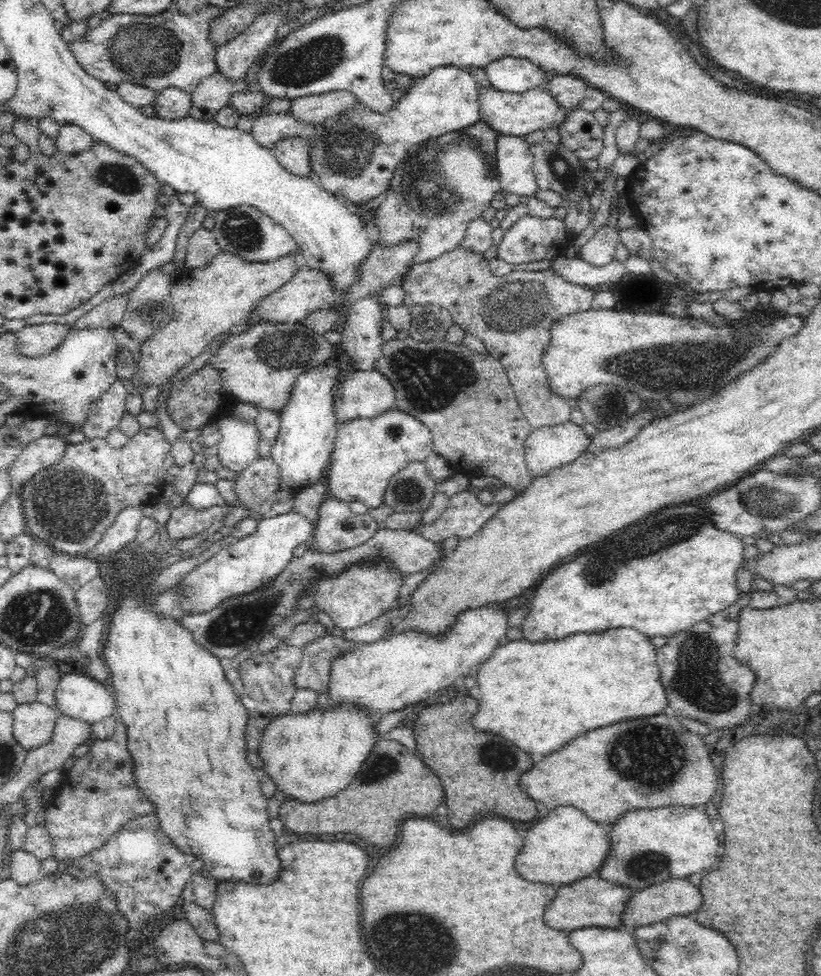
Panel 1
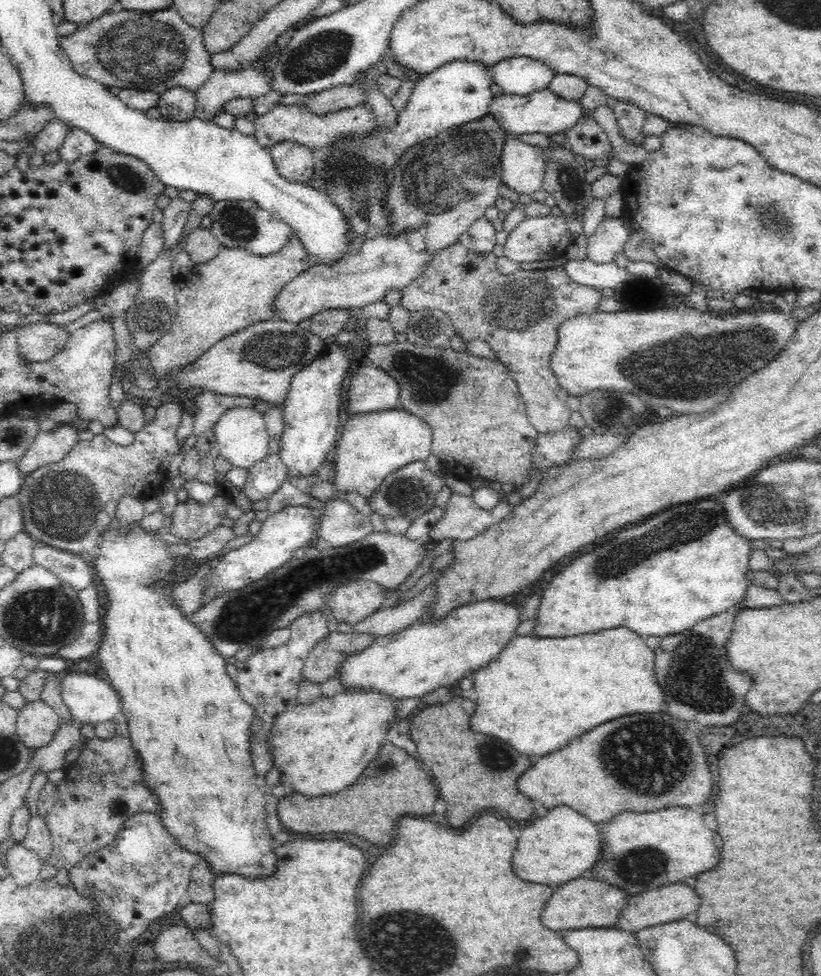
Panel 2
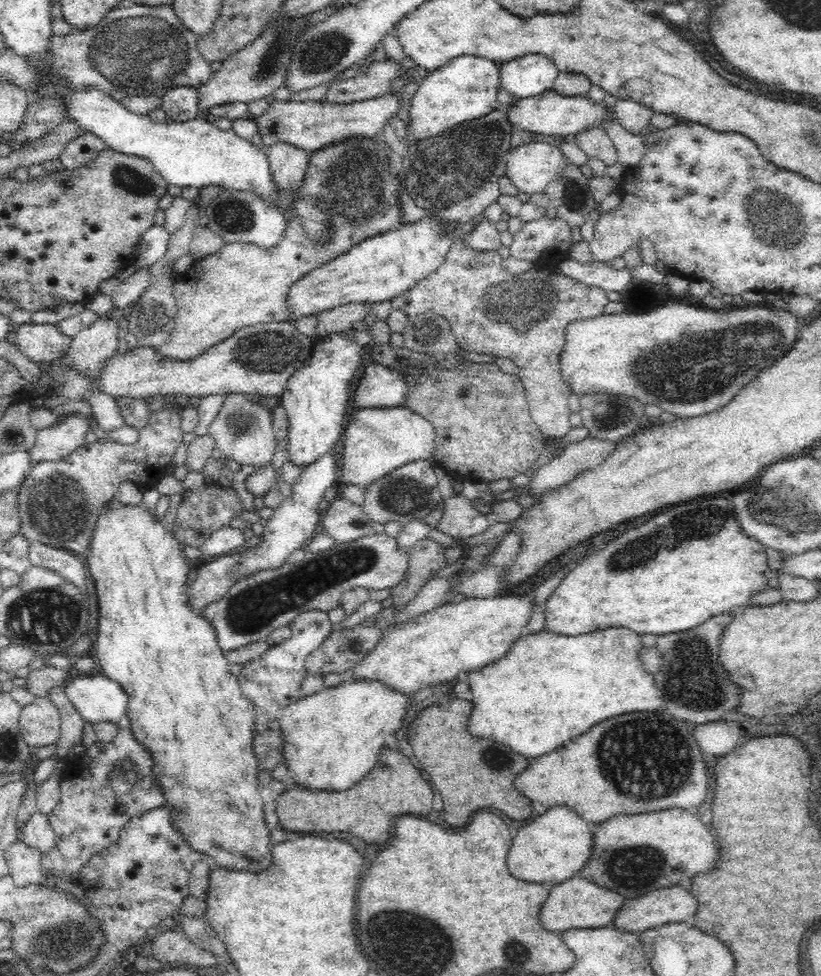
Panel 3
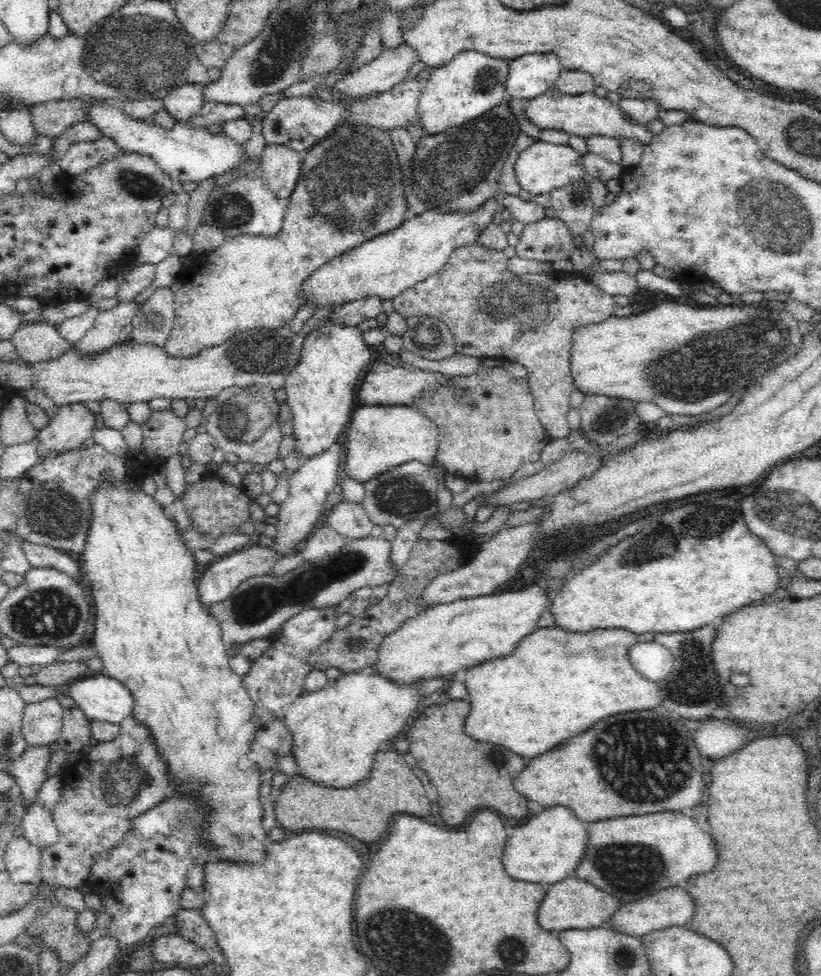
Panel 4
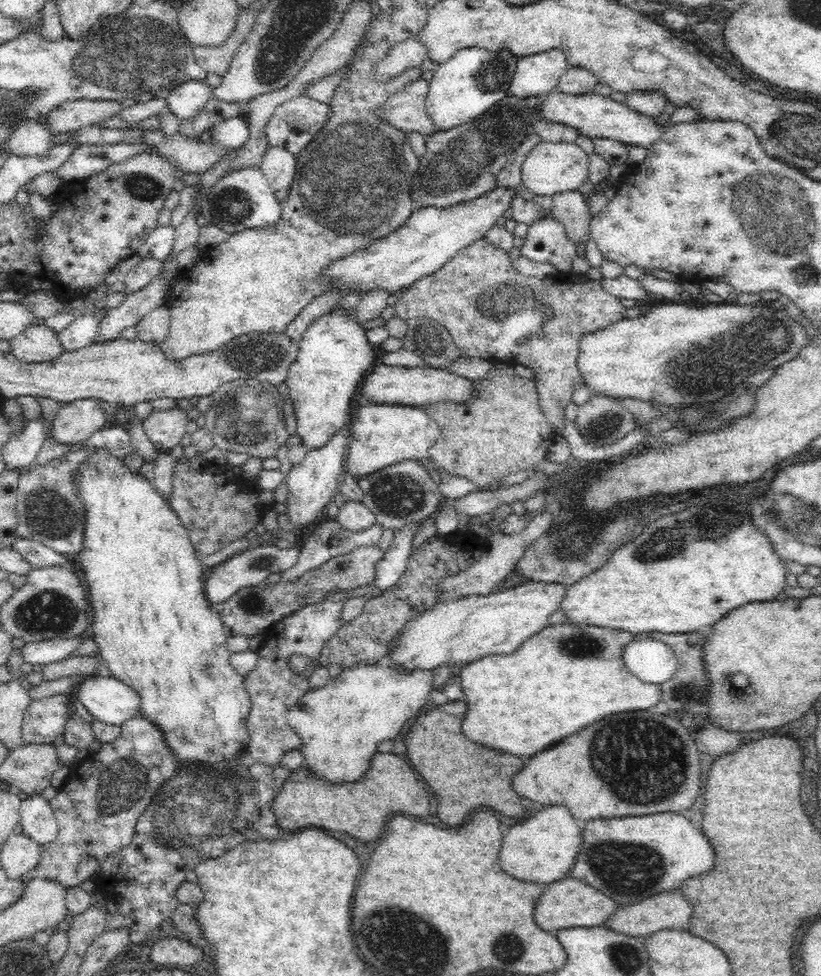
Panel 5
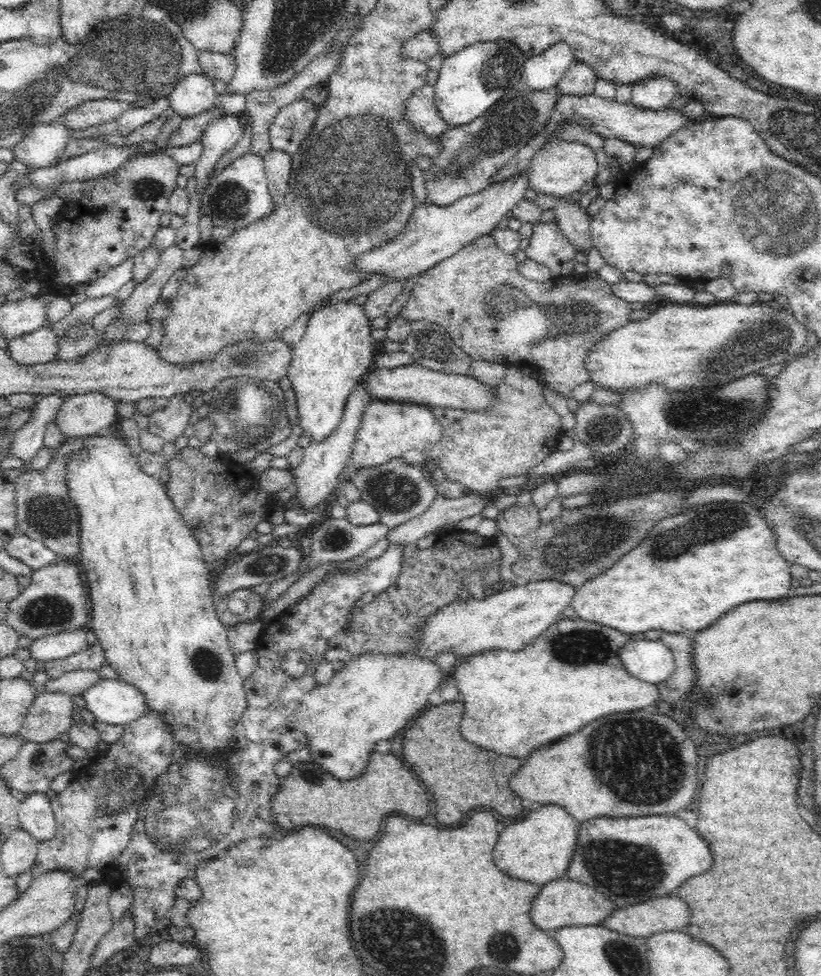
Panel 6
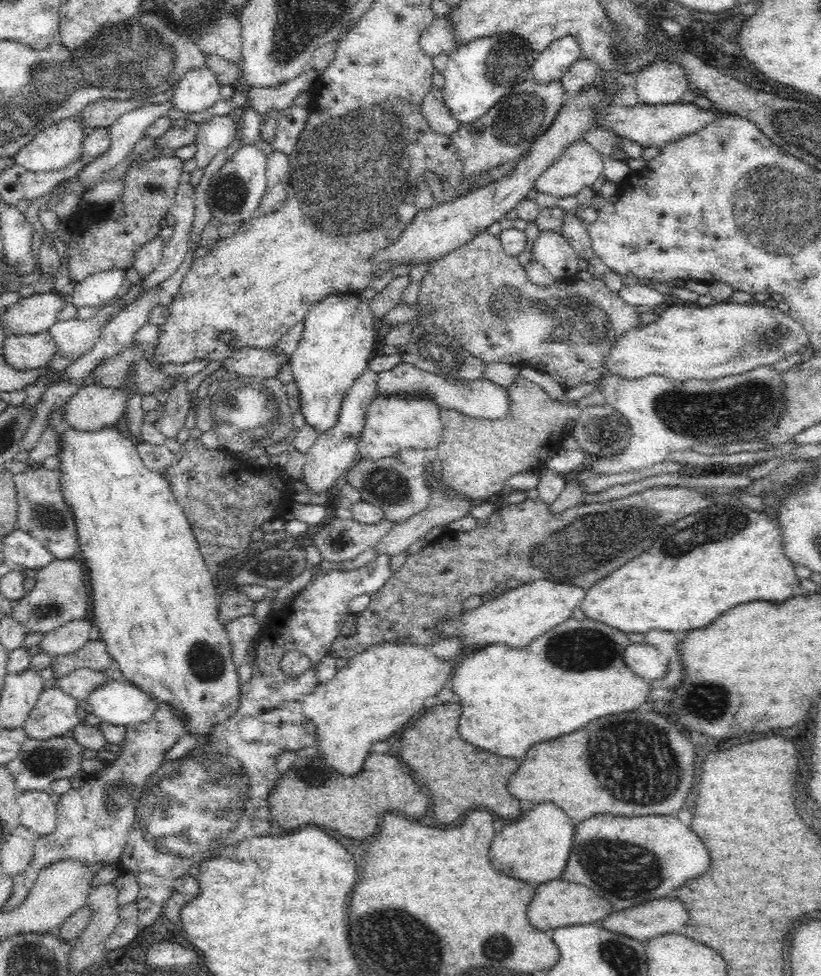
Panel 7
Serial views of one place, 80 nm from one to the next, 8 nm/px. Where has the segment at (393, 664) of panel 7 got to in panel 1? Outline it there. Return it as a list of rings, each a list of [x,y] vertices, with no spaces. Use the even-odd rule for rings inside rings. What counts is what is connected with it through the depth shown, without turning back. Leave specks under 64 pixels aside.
[[[348,702],[340,705],[330,704],[324,708],[314,706],[310,712],[298,712],[298,714],[288,712],[278,715],[265,728],[261,738],[259,750],[265,764],[263,774],[272,777],[277,788],[284,792],[286,798],[314,802],[334,796],[354,780],[360,766],[366,762],[368,754],[372,752],[379,738],[375,724],[380,718],[380,714],[374,714]]]

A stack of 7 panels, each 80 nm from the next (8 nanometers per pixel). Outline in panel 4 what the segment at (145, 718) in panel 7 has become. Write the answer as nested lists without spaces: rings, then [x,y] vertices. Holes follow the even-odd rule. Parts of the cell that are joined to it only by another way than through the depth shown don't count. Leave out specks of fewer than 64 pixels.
[[[92,673],[72,680],[66,693],[92,721],[120,724],[134,714],[132,692],[106,674]]]

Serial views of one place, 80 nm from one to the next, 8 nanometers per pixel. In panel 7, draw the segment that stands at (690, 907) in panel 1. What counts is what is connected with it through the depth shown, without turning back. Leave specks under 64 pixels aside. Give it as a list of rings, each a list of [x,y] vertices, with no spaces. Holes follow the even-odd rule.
[[[660,898],[660,900],[654,899],[644,904],[636,905],[634,908],[622,910],[622,912],[612,912],[610,916],[606,916],[602,920],[601,927],[644,943],[646,940],[658,935],[680,932],[678,928],[684,926],[686,920],[688,920],[688,912],[686,912],[682,902],[672,900],[672,898],[670,900],[668,898]]]

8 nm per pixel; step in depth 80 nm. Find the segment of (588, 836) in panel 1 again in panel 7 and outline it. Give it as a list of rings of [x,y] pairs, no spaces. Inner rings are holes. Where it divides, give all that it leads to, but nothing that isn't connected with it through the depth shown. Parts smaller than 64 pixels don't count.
[[[536,803],[524,816],[508,826],[504,826],[492,846],[490,846],[490,862],[492,868],[524,882],[546,882],[552,878],[560,878],[566,860],[570,856],[574,838],[572,820],[554,804]]]

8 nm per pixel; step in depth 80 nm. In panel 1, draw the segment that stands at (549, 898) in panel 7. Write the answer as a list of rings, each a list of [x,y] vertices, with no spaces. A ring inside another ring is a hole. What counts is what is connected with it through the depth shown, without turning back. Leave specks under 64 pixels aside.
[[[582,878],[578,882],[572,882],[568,886],[562,886],[556,894],[556,898],[550,902],[550,906],[546,906],[544,912],[544,922],[550,928],[556,930],[576,930],[576,928],[600,927],[622,929],[622,912],[626,908],[628,898],[634,892],[630,888],[618,886],[618,884],[610,884],[602,878]]]

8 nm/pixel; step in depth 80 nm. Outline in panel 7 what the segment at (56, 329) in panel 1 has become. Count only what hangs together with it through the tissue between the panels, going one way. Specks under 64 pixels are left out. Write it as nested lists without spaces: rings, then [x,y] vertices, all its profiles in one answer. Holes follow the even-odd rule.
[[[49,331],[5,336],[1,349],[6,365],[19,372],[30,372],[46,366],[57,353],[56,341]]]

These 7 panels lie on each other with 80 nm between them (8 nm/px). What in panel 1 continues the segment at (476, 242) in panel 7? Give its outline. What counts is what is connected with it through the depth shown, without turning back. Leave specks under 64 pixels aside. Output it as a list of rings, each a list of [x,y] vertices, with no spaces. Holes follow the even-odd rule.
[[[460,246],[444,252],[438,258],[412,264],[409,274],[405,276],[401,284],[405,292],[403,303],[410,308],[427,304],[444,307],[450,312],[453,323],[459,326],[464,334],[472,334],[480,338],[489,354],[498,359],[507,370],[521,411],[533,429],[564,424],[570,421],[572,408],[566,403],[566,398],[558,396],[551,389],[550,378],[541,358],[550,346],[550,329],[555,321],[562,320],[563,316],[570,316],[578,311],[592,309],[596,289],[568,283],[564,278],[558,280],[558,308],[552,308],[548,291],[545,291],[542,282],[538,280],[532,283],[526,282],[524,270],[511,270],[506,276],[496,276],[490,270],[489,264],[490,261],[484,257],[483,253],[470,252]]]

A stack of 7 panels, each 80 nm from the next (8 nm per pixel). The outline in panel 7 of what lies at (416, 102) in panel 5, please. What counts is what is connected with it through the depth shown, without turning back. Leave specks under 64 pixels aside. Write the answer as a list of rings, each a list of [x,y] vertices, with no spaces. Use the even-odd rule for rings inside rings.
[[[431,88],[432,92],[428,92],[426,100],[422,102],[422,113],[426,117],[428,124],[432,125],[435,132],[442,135],[456,134],[464,124],[452,116],[450,109],[446,107],[446,100],[442,92]]]

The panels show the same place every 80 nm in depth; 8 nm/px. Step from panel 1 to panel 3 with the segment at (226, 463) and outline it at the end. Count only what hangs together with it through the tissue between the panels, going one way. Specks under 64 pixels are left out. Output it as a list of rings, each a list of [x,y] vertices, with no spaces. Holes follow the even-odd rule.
[[[230,392],[222,395],[222,408],[208,426],[206,433],[215,438],[215,445],[222,453],[236,460],[238,464],[252,464],[257,468],[270,464],[278,446],[272,422],[273,407],[263,405],[261,400],[250,400],[250,394]]]

